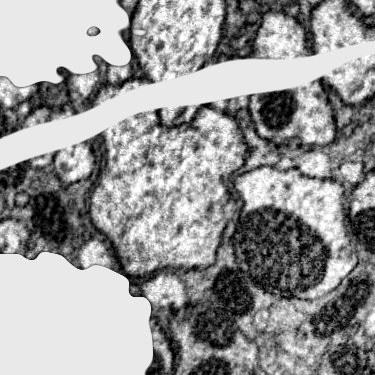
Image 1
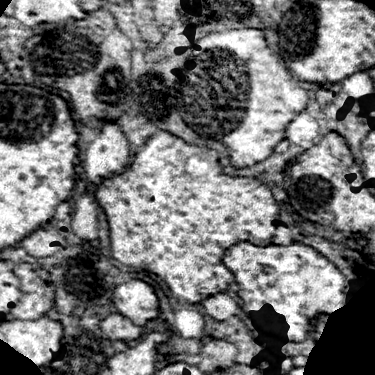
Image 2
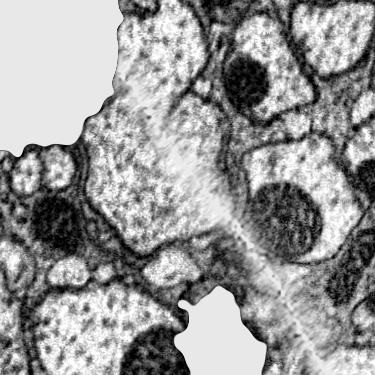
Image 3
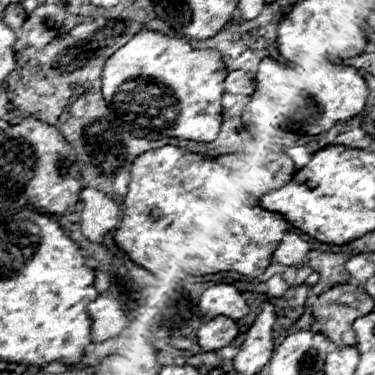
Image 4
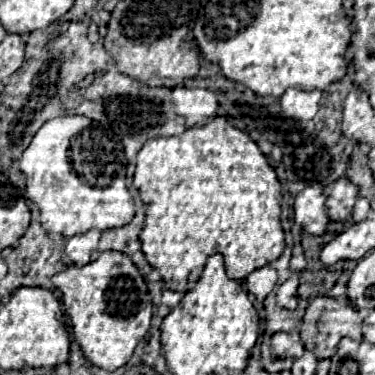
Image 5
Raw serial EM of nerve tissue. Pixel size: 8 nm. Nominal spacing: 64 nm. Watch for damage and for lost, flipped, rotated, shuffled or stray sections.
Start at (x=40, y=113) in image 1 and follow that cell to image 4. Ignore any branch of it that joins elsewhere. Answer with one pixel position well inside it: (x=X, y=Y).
(x=220, y=331)

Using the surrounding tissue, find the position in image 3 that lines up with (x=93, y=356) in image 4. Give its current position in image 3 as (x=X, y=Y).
(x=34, y=290)

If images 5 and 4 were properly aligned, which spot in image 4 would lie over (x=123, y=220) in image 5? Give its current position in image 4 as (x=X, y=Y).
(x=211, y=130)

